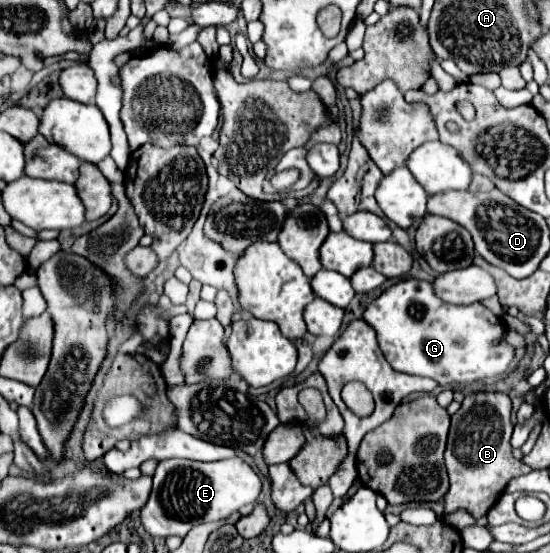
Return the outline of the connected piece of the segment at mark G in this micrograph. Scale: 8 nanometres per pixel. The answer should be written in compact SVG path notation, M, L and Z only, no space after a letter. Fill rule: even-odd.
M403 279L381 293L363 313L363 319L375 329L379 349L383 351L385 359L395 371L403 371L409 375L421 375L435 379L441 387L459 387L471 385L475 381L487 377L499 377L507 371L509 363L513 361L515 349L507 343L497 343L503 333L505 325L499 317L495 317L487 307L481 303L471 305L451 305L441 301L435 293L431 283L421 279Z

